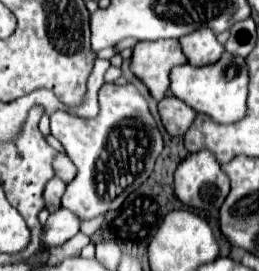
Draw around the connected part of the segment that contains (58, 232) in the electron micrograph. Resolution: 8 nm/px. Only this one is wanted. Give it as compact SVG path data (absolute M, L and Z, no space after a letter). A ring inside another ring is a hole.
M66 208L56 210L54 214L50 214L46 228L44 228L46 246L52 248L52 246L58 246L58 244L70 240L72 236L76 236L80 232L80 224L82 224L82 220L76 214L72 214L72 210L66 210Z

